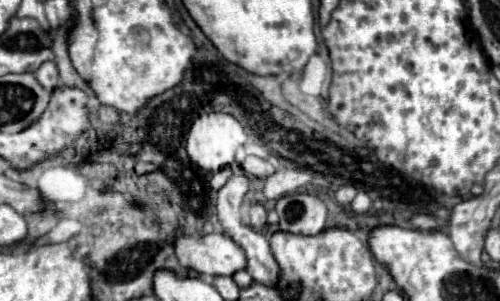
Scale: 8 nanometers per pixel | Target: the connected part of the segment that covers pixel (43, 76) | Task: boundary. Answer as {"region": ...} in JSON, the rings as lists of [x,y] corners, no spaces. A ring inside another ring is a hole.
{"region":[[[44,62],[36,72],[34,72],[36,80],[48,90],[52,92],[58,86],[58,68],[54,62]]]}

